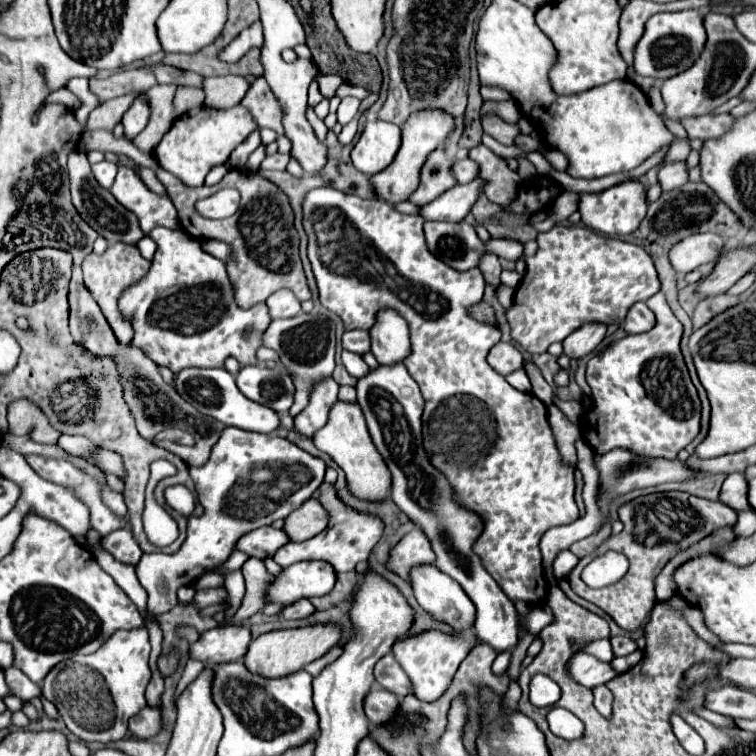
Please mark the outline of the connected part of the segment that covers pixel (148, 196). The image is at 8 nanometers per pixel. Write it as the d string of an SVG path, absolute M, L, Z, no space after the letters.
M120 167L116 181L112 185L112 195L126 209L136 213L144 233L150 233L154 227L164 225L170 229L178 227L178 213L168 195L158 195L150 191L144 181L130 167Z

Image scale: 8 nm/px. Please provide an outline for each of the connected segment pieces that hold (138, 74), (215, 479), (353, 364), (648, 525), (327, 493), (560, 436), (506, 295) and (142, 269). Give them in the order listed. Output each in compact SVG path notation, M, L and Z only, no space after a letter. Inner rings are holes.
M138 67L138 69L124 69L108 79L92 79L90 89L100 97L100 101L108 101L120 95L128 93L146 93L156 85L154 71L150 67Z
M226 427L218 443L212 447L208 463L200 469L190 469L204 515L190 517L188 537L176 553L144 553L136 565L140 585L148 593L148 611L160 615L176 607L176 591L182 585L192 585L208 571L216 573L228 561L228 553L234 551L238 539L248 531L286 519L320 487L324 471L326 465L322 459L312 457L288 439ZM258 465L268 465L268 483L236 483L250 477L244 475L244 471L250 473Z
M342 351L342 363L344 363L346 371L348 371L352 377L356 377L356 379L364 377L364 375L370 371L368 365L364 363L364 359L362 359L358 353L352 353L352 351Z
M670 491L670 493L652 493L652 495L632 499L618 509L618 517L624 523L622 533L610 535L598 547L596 553L592 551L584 559L580 559L578 567L570 573L568 581L576 595L580 595L582 599L586 599L586 601L594 603L596 607L600 607L602 611L606 611L622 629L634 631L646 621L652 607L656 605L654 577L660 573L662 565L666 565L666 561L670 561L670 557L674 557L678 551L700 541L702 537L706 537L706 533L712 533L718 525L734 525L738 519L738 513L732 507L724 505L722 501L708 501L702 497L688 495L688 493ZM608 549L624 553L630 561L630 569L614 585L608 585L602 589L590 589L580 579L580 573L594 557L606 553Z
M322 483L320 487L320 501L322 505L328 509L330 513L330 525L326 531L318 533L316 537L302 541L302 543L290 543L284 545L282 549L278 549L278 553L274 555L274 561L280 567L288 567L292 563L298 561L310 561L310 559L322 559L322 561L330 561L334 565L336 571L354 571L358 567L358 563L366 561L372 547L378 543L380 535L382 535L382 521L378 521L376 517L364 515L364 513L352 513L348 507L344 507L344 503L336 497L336 491L332 485Z
M550 405L548 407L548 421L550 428L554 433L556 445L560 449L562 460L566 463L572 463L572 468L576 469L576 448L575 443L578 439L578 429L572 421L568 421L562 411L558 411L558 407Z
M501 283L495 288L495 290L500 304L505 309L508 309L512 305L511 303L513 303L513 294L515 293L515 290Z
M123 242L110 245L104 255L90 253L84 259L84 263L82 263L84 283L86 283L88 291L92 293L92 297L98 301L98 305L100 305L104 317L108 319L108 323L110 323L110 327L112 327L117 340L123 345L131 342L134 332L130 321L122 317L119 309L116 309L116 303L118 303L118 298L126 287L138 282L148 273L150 265L152 263L140 255L140 251L138 251L136 245L125 244Z

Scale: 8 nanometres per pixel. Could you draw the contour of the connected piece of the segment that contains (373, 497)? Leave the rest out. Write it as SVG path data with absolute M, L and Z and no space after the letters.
M338 401L338 405L334 405L334 409L330 413L328 425L322 427L314 435L314 445L320 451L328 453L338 467L344 467L346 485L354 497L358 497L362 501L372 501L372 503L380 503L380 501L388 499L390 487L392 487L392 475L370 439L366 421L362 417L362 409L358 405Z

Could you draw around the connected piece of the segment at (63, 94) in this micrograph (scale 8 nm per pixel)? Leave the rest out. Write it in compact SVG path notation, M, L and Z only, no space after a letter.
M60 89L60 91L50 93L48 101L50 101L50 103L62 103L62 105L66 105L66 107L72 109L72 111L78 109L78 99L76 99L68 89Z

